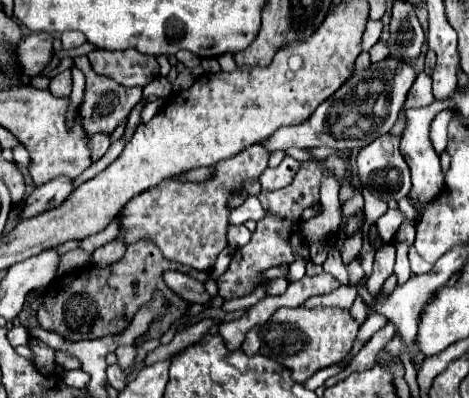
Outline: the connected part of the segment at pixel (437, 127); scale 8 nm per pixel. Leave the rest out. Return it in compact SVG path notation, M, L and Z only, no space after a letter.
M442 110L442 112L436 114L436 118L434 118L434 122L432 122L432 128L430 128L430 140L432 140L432 144L434 144L436 154L442 154L444 148L446 148L446 142L448 142L446 126L448 126L448 122L450 122L450 116L452 116L452 112Z

